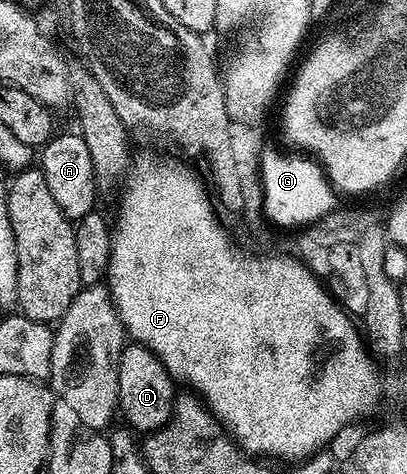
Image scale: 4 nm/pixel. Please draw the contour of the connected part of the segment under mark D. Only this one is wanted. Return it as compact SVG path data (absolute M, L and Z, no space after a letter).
M131 341L120 351L117 389L119 390L118 410L127 418L129 423L127 425L136 432L150 433L161 429L169 421L175 404L177 383L165 369L157 353L153 353L145 345Z

